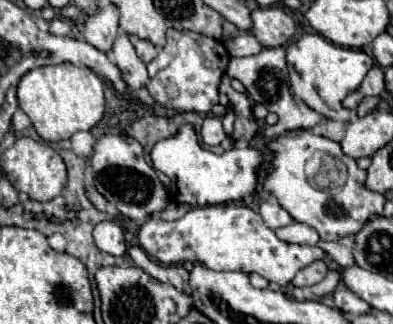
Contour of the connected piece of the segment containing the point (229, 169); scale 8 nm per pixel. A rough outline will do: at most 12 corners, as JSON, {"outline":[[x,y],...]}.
{"outline":[[194,125],[152,147],[172,199],[192,207],[242,201],[256,191],[264,155],[216,155]]}

